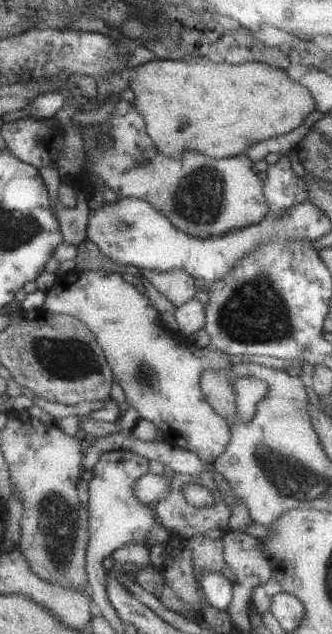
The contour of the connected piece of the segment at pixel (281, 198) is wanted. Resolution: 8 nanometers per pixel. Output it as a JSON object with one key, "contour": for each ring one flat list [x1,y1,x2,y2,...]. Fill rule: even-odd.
{"contour":[[281,154,275,163,269,164,265,173,261,191,269,207,267,216,279,218,279,213,289,209,291,205,305,202,305,184,291,169,291,161,286,154]]}

